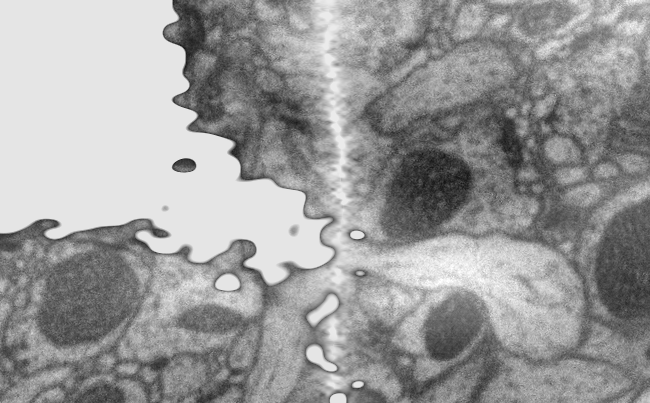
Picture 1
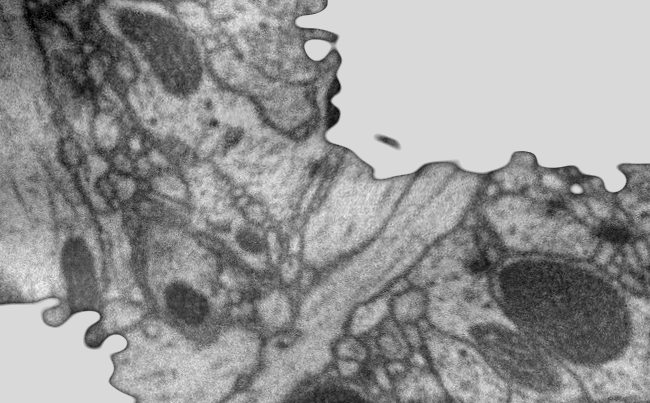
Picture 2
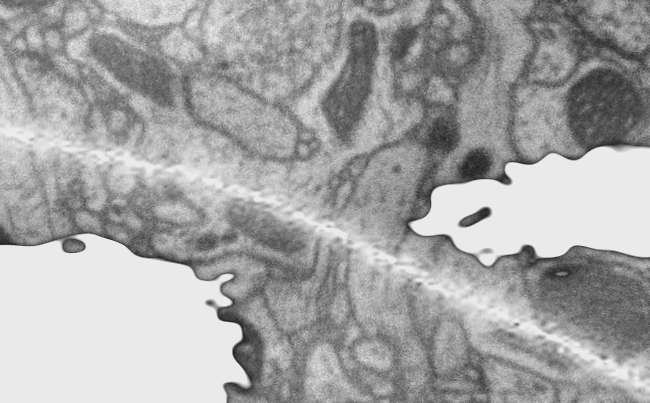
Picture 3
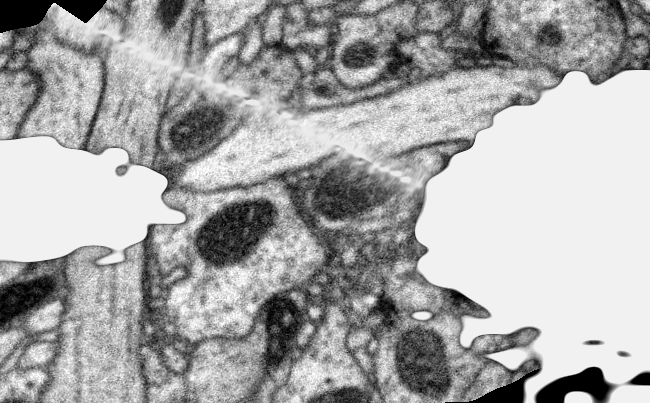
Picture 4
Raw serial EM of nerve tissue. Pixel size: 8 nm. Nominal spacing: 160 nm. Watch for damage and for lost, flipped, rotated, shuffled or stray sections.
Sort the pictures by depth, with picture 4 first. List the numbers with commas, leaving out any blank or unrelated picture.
4, 1, 3, 2

